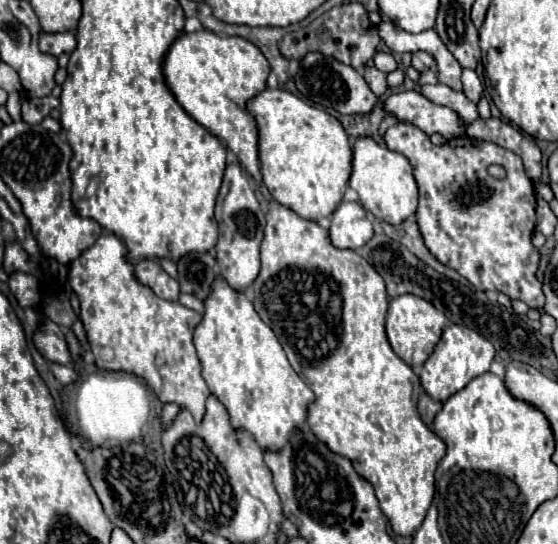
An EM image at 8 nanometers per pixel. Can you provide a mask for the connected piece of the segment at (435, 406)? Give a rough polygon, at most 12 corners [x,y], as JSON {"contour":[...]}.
{"contour":[[419,396],[419,416],[433,428],[433,418],[441,410],[441,402],[429,398]]}

